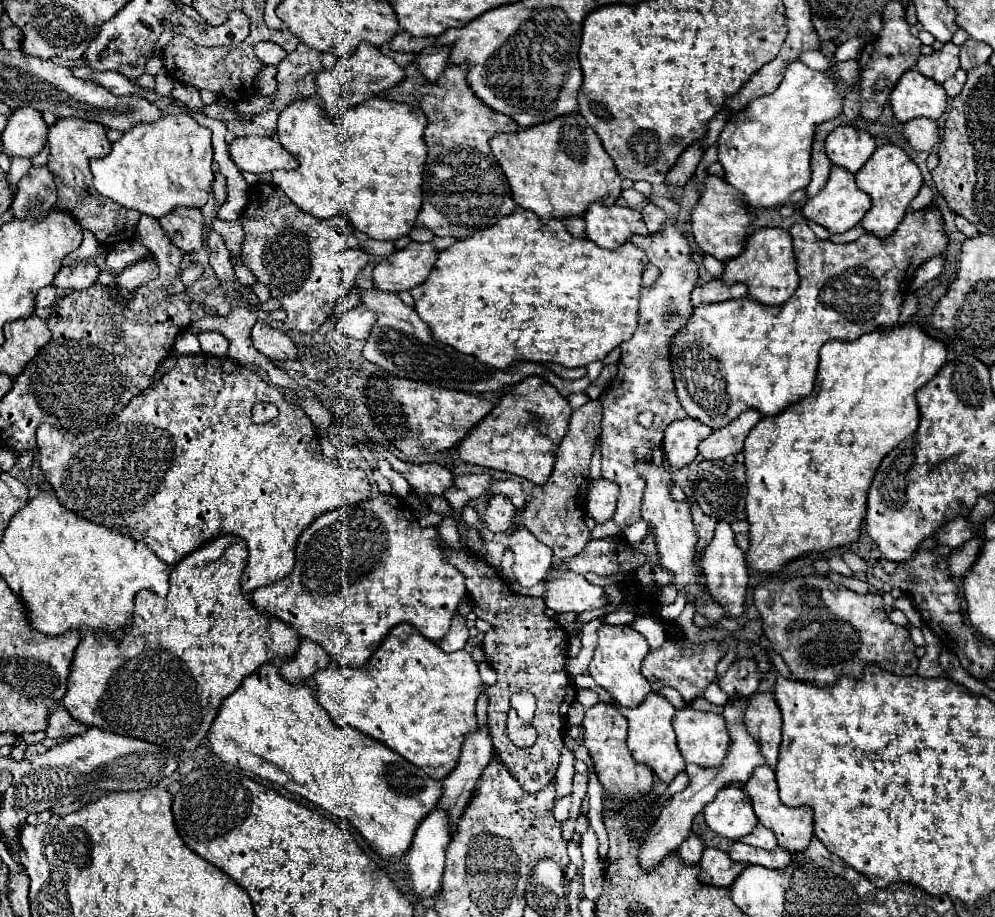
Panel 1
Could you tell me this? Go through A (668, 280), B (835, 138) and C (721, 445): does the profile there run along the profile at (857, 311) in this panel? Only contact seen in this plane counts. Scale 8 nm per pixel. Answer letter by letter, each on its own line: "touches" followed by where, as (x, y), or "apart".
A: touches (670, 364)
B: apart
C: touches (739, 415)

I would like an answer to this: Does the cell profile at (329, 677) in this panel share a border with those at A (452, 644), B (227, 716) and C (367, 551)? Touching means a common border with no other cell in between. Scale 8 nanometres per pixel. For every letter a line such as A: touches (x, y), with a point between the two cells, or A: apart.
A: touches (447, 651)
B: touches (374, 740)
C: touches (381, 641)

